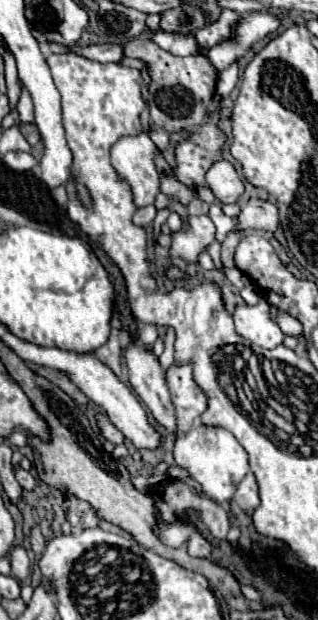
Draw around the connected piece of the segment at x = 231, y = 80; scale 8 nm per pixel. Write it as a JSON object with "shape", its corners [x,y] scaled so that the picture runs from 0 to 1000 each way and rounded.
{"shape":[[[736,98],[711,115],[698,115],[698,118],[686,121],[686,150],[692,150],[698,156],[723,153],[723,147],[730,147],[736,137],[742,137],[742,131],[748,131],[748,102]]]}

